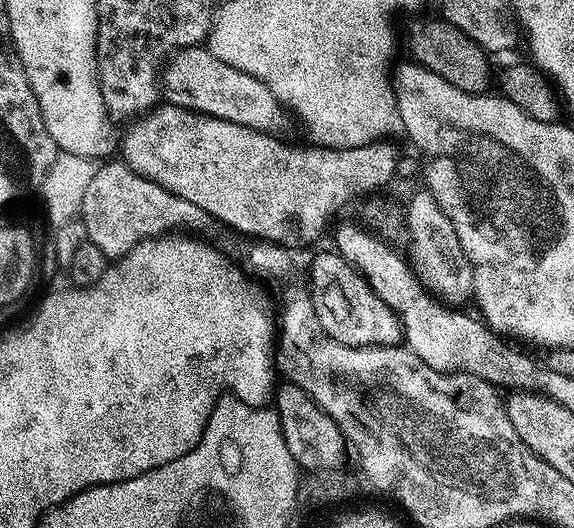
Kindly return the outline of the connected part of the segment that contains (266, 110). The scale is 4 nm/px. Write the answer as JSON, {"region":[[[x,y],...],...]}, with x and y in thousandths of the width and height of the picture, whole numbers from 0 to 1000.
{"region":[[[361,89],[317,93],[300,102],[282,131],[282,176],[291,197],[326,206],[329,214],[415,233],[451,252],[481,256],[502,237],[495,201],[463,157],[443,150],[443,142],[429,142],[429,134],[415,134],[415,127],[401,127],[401,119],[387,119]]]}

